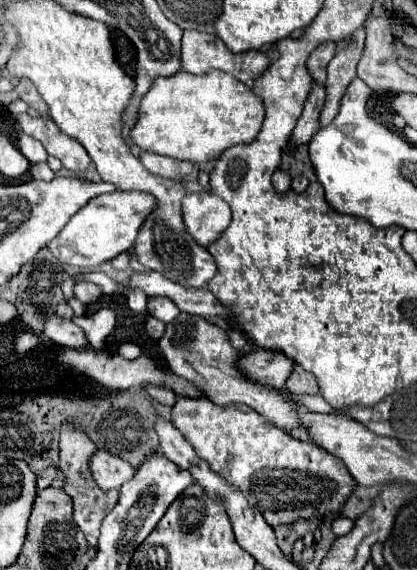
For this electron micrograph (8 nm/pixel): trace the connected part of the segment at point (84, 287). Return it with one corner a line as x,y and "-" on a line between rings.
78,282
74,286
74,296
84,305
88,305
97,302
102,296
102,291
92,282

